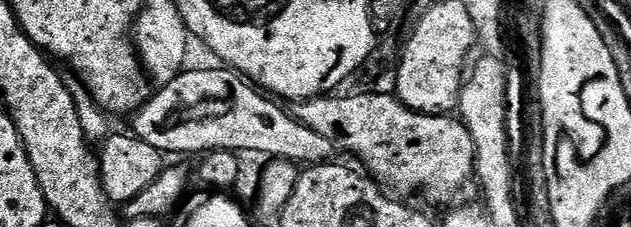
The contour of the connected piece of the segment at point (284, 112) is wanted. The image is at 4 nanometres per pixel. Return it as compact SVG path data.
M188 67L170 83L159 86L148 100L131 114L131 132L150 143L150 147L154 147L162 155L203 155L217 149L245 149L248 153L265 153L265 158L268 159L294 161L305 166L318 165L331 158L328 157L332 149L334 150L331 139L297 121L283 104L277 103L259 88L253 87L235 69L219 68Z

